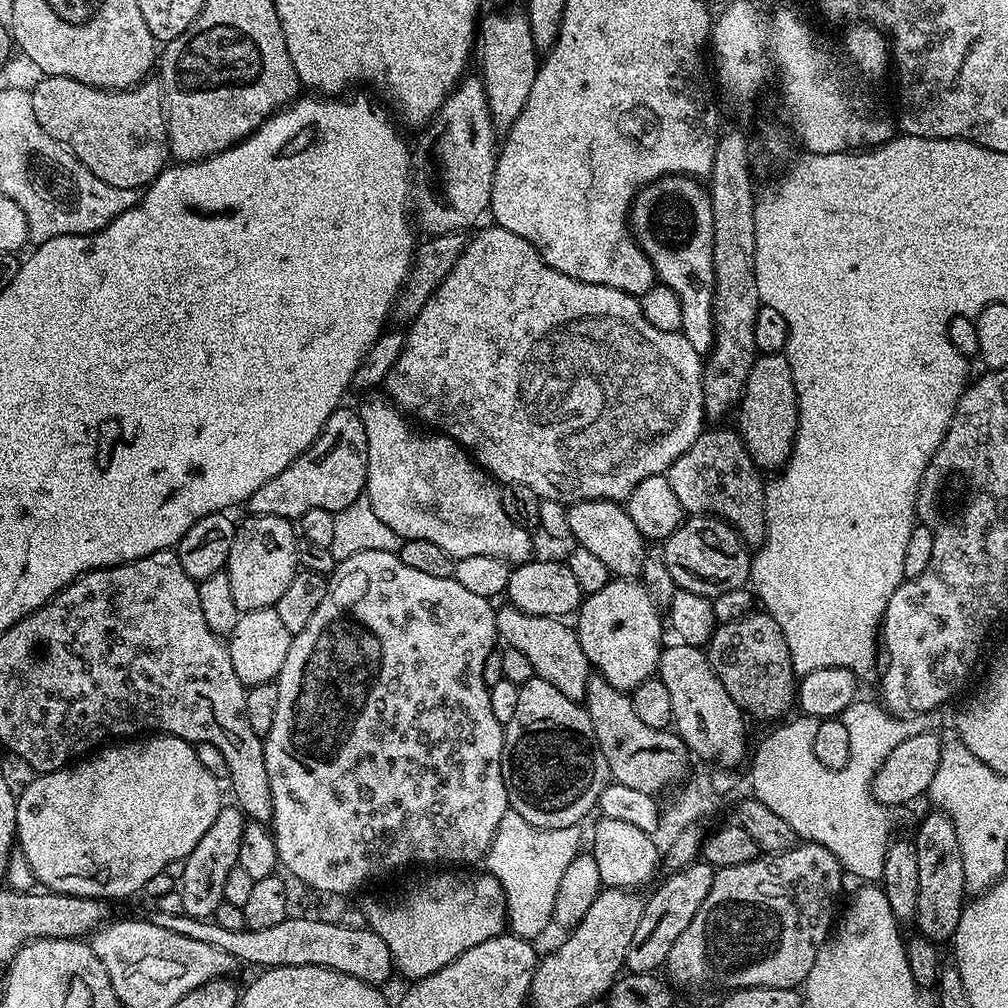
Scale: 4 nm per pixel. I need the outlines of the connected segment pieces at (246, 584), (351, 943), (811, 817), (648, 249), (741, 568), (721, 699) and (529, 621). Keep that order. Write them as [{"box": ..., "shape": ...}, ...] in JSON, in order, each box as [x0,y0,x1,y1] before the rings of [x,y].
[{"box":[226,515,298,612],"shape":[[[249,515],[247,519],[244,521],[241,519],[237,523],[234,546],[230,546],[230,558],[226,565],[226,571],[230,578],[230,591],[234,593],[234,606],[238,606],[241,612],[275,608],[278,598],[282,598],[286,586],[290,586],[290,582],[298,571],[296,563],[298,532],[293,521],[286,518]]]},{"box":[149,910,394,987],"shape":[[[162,910],[149,913],[152,925],[173,930],[183,937],[209,943],[218,949],[226,950],[241,963],[256,964],[258,968],[293,968],[300,965],[320,965],[338,973],[350,974],[364,984],[381,987],[394,974],[392,955],[386,942],[378,933],[367,926],[338,926],[334,922],[316,918],[294,918],[287,916],[275,926],[242,931],[223,929],[215,920],[194,919],[184,913],[166,914]]]},{"box":[750,698,933,882],"shape":[[[857,698],[853,700],[846,713],[846,723],[850,730],[850,762],[842,770],[830,770],[826,766],[822,766],[822,762],[818,762],[818,758],[814,758],[814,737],[818,734],[818,726],[821,722],[821,717],[806,716],[803,714],[793,715],[791,718],[785,719],[783,722],[777,723],[776,728],[760,745],[756,748],[756,753],[751,753],[750,764],[752,760],[752,792],[751,795],[760,801],[762,806],[766,806],[770,810],[774,810],[774,814],[778,814],[778,818],[782,818],[782,822],[786,822],[786,826],[790,826],[801,841],[809,844],[817,844],[826,850],[830,850],[830,854],[834,854],[834,858],[840,863],[841,869],[849,877],[857,876],[858,879],[864,880],[860,882],[876,882],[879,881],[882,874],[882,862],[886,858],[886,850],[890,841],[893,839],[892,833],[892,812],[893,809],[886,804],[880,804],[872,796],[872,783],[874,782],[874,774],[878,774],[878,770],[882,766],[882,762],[886,762],[886,758],[890,758],[890,750],[894,750],[902,742],[906,742],[906,738],[910,738],[914,734],[922,734],[929,731],[933,727],[931,715],[925,714],[922,716],[910,716],[907,718],[897,718],[888,711],[887,708],[879,703],[871,704],[868,700]]]},{"box":[630,174,714,264],"shape":[[[679,174],[651,180],[632,200],[630,227],[637,244],[652,264],[656,256],[680,256],[680,252],[712,252],[714,210],[707,187],[699,179]]]},{"box":[663,514,752,598],"shape":[[[692,514],[663,541],[664,557],[677,589],[715,598],[749,583],[752,556],[749,545],[724,520]]]},{"box":[658,643,746,770],"shape":[[[669,643],[660,653],[658,679],[664,683],[666,690],[670,690],[670,703],[674,706],[672,724],[676,735],[683,738],[684,745],[693,757],[701,756],[704,760],[713,760],[716,766],[724,770],[739,769],[741,767],[739,764],[743,760],[745,763],[746,760],[746,752],[744,756],[745,713],[741,712],[734,702],[734,698],[730,698],[730,694],[726,694],[726,686],[722,686],[718,674],[714,674],[714,670],[710,666],[707,651],[695,644],[675,643],[672,645]]]},{"box":[496,606,594,702],"shape":[[[511,606],[496,608],[496,634],[507,647],[522,650],[530,662],[533,673],[541,676],[550,686],[566,694],[566,698],[580,702],[586,694],[588,679],[594,674],[586,654],[582,654],[582,642],[578,642],[575,631],[568,628],[563,619],[554,616],[535,616],[519,612]]]}]

